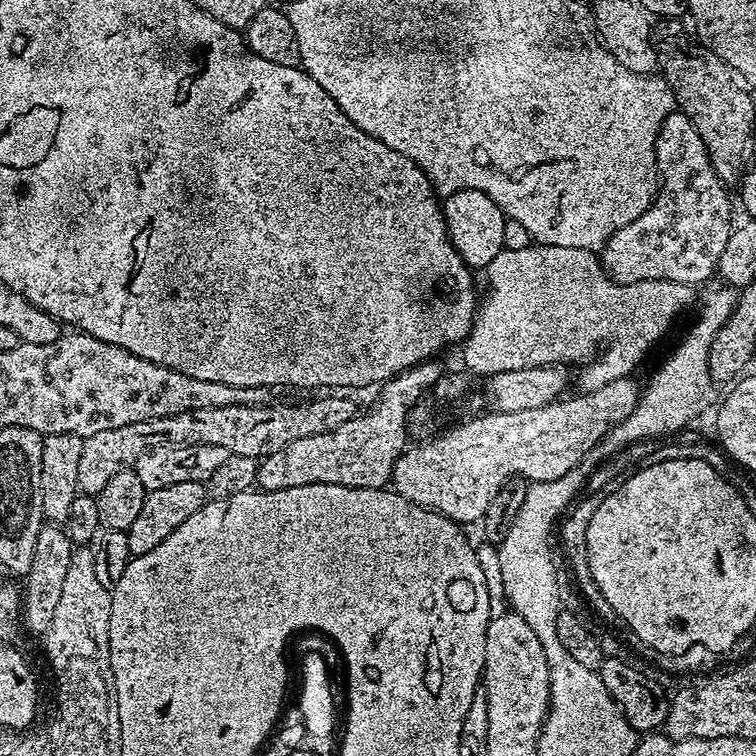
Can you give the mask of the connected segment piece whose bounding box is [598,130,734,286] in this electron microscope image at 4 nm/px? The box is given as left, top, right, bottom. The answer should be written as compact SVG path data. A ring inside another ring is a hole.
M668 130L661 131L658 144L663 151L656 158L658 191L655 200L641 216L622 226L622 230L615 232L611 240L607 240L604 247L599 249L600 267L608 273L611 280L617 280L619 284L665 280L699 286L703 280L717 275L722 250L726 250L726 242L734 227L732 204L728 201L729 189L714 174L714 168L699 136L687 135L671 136Z

